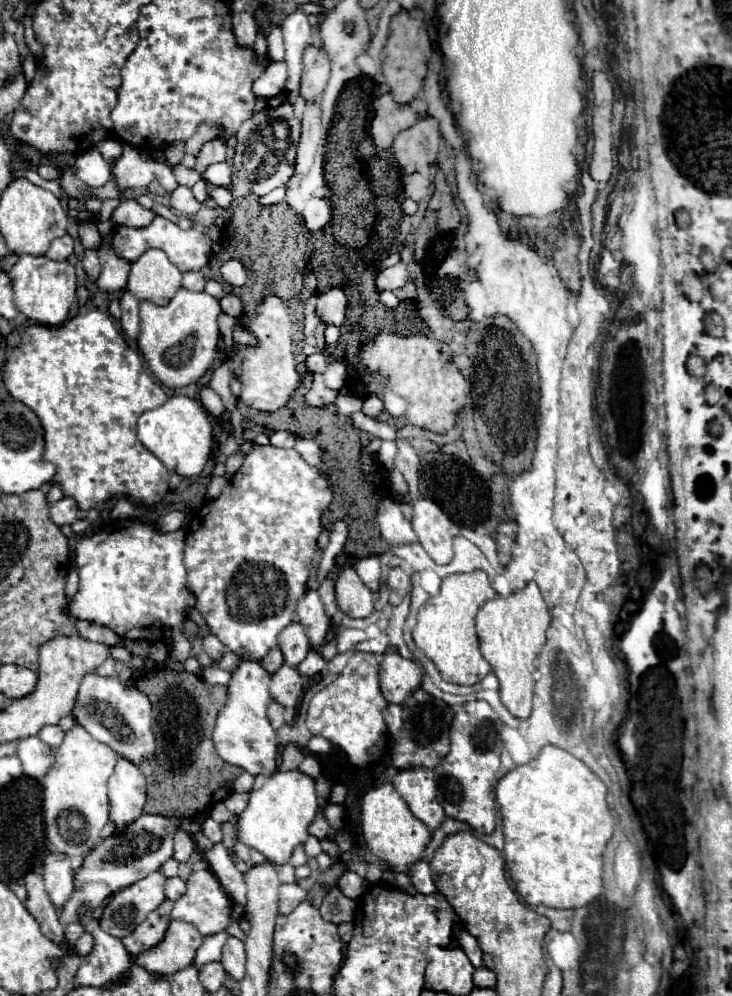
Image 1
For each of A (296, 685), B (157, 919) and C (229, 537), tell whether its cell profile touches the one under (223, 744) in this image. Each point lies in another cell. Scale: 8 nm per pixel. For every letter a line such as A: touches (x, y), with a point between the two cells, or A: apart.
A: touches (269, 687)
B: apart
C: touches (249, 658)

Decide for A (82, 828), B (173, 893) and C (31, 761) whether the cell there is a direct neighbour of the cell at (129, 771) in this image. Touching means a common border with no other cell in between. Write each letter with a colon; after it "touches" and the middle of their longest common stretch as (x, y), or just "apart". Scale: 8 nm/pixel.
A: touches (107, 788)
B: apart
C: apart

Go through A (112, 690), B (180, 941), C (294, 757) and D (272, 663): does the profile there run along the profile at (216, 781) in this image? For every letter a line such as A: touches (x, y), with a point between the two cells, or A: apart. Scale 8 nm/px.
A: touches (152, 723)
B: apart
C: apart
D: apart

